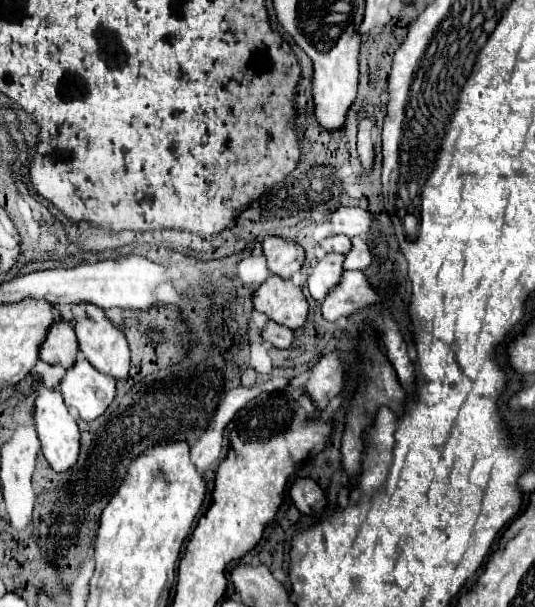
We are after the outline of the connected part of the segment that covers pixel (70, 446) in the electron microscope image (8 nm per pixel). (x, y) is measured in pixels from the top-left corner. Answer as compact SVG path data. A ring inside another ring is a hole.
M34 380L34 422L36 422L36 430L38 430L38 438L42 444L42 454L46 456L48 464L56 470L56 472L64 472L68 468L72 468L76 464L78 458L78 448L80 448L80 432L76 426L76 420L70 416L62 396L58 390L48 388L42 380Z

